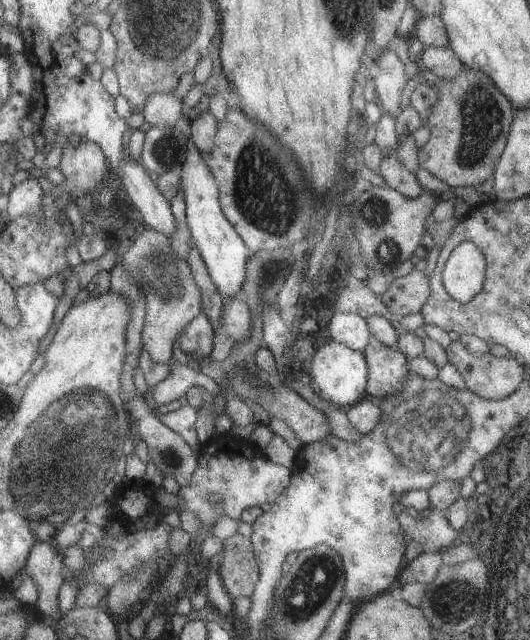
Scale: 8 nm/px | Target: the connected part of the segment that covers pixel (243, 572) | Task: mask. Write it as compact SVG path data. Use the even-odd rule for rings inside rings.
M231 535L223 541L221 555L223 557L219 565L219 577L229 597L233 601L239 597L251 599L255 583L259 581L259 569L253 557L251 541L243 535Z

